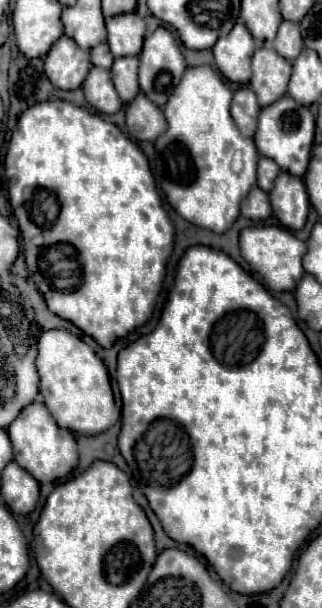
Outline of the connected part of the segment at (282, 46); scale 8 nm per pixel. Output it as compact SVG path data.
M282 21L274 39L274 49L288 61L294 61L298 57L298 53L302 51L302 35L300 35L298 23Z

